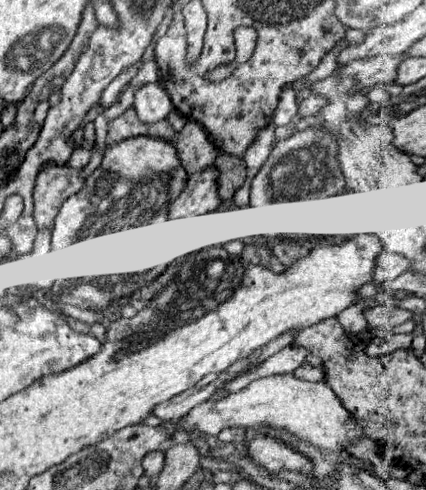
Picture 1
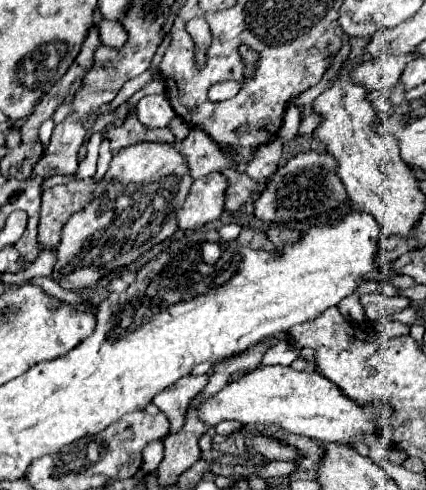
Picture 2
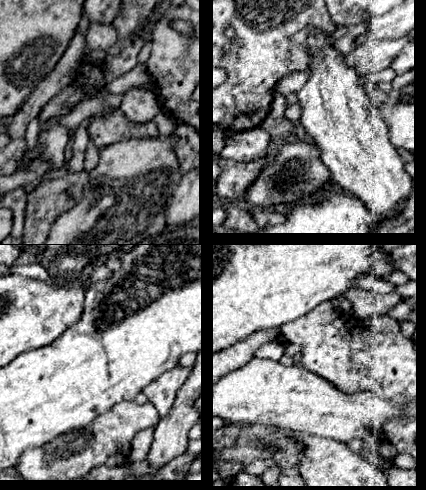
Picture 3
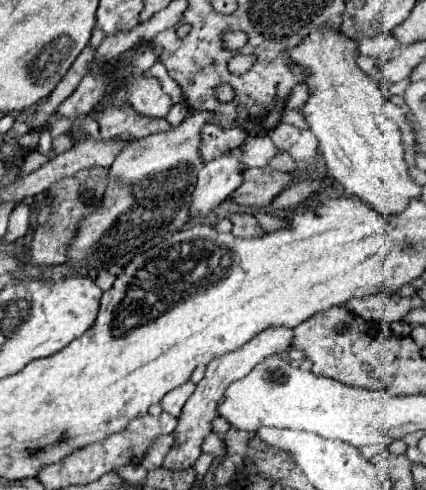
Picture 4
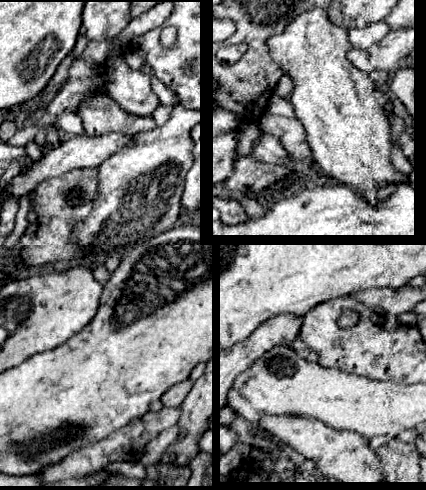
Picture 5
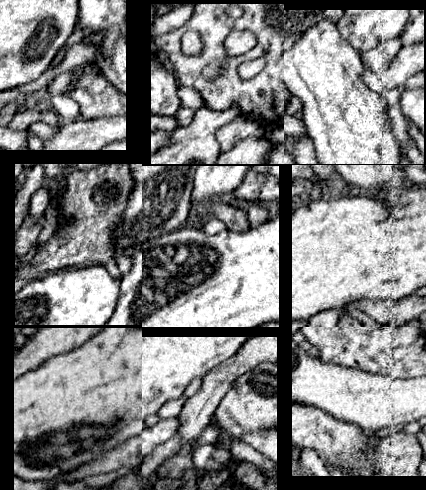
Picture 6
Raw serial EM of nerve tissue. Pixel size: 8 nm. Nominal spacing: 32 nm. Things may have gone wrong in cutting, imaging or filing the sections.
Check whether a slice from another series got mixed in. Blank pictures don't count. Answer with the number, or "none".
none

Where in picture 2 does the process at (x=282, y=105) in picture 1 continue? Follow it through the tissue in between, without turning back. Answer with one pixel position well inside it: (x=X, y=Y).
(x=292, y=118)

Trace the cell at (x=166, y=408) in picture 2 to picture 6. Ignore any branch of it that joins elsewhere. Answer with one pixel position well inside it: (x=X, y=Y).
(x=172, y=410)

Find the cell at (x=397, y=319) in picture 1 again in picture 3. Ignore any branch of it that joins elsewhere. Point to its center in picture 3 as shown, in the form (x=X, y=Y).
(x=367, y=305)

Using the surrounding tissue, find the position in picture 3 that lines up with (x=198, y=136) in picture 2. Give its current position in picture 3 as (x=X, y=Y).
(x=184, y=134)

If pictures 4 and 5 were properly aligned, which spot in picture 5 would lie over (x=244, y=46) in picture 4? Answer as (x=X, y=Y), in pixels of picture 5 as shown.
(x=232, y=36)

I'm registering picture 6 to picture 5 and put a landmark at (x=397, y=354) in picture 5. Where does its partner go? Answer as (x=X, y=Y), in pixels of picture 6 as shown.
(x=397, y=348)

